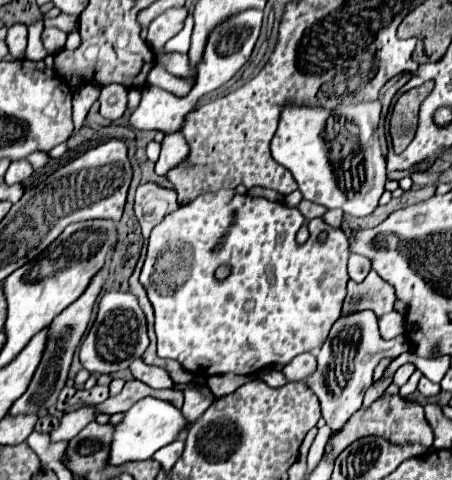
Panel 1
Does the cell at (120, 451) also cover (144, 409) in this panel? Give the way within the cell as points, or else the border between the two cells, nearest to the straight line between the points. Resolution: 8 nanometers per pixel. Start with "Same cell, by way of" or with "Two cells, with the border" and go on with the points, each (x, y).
Same cell, by way of (132, 430)

